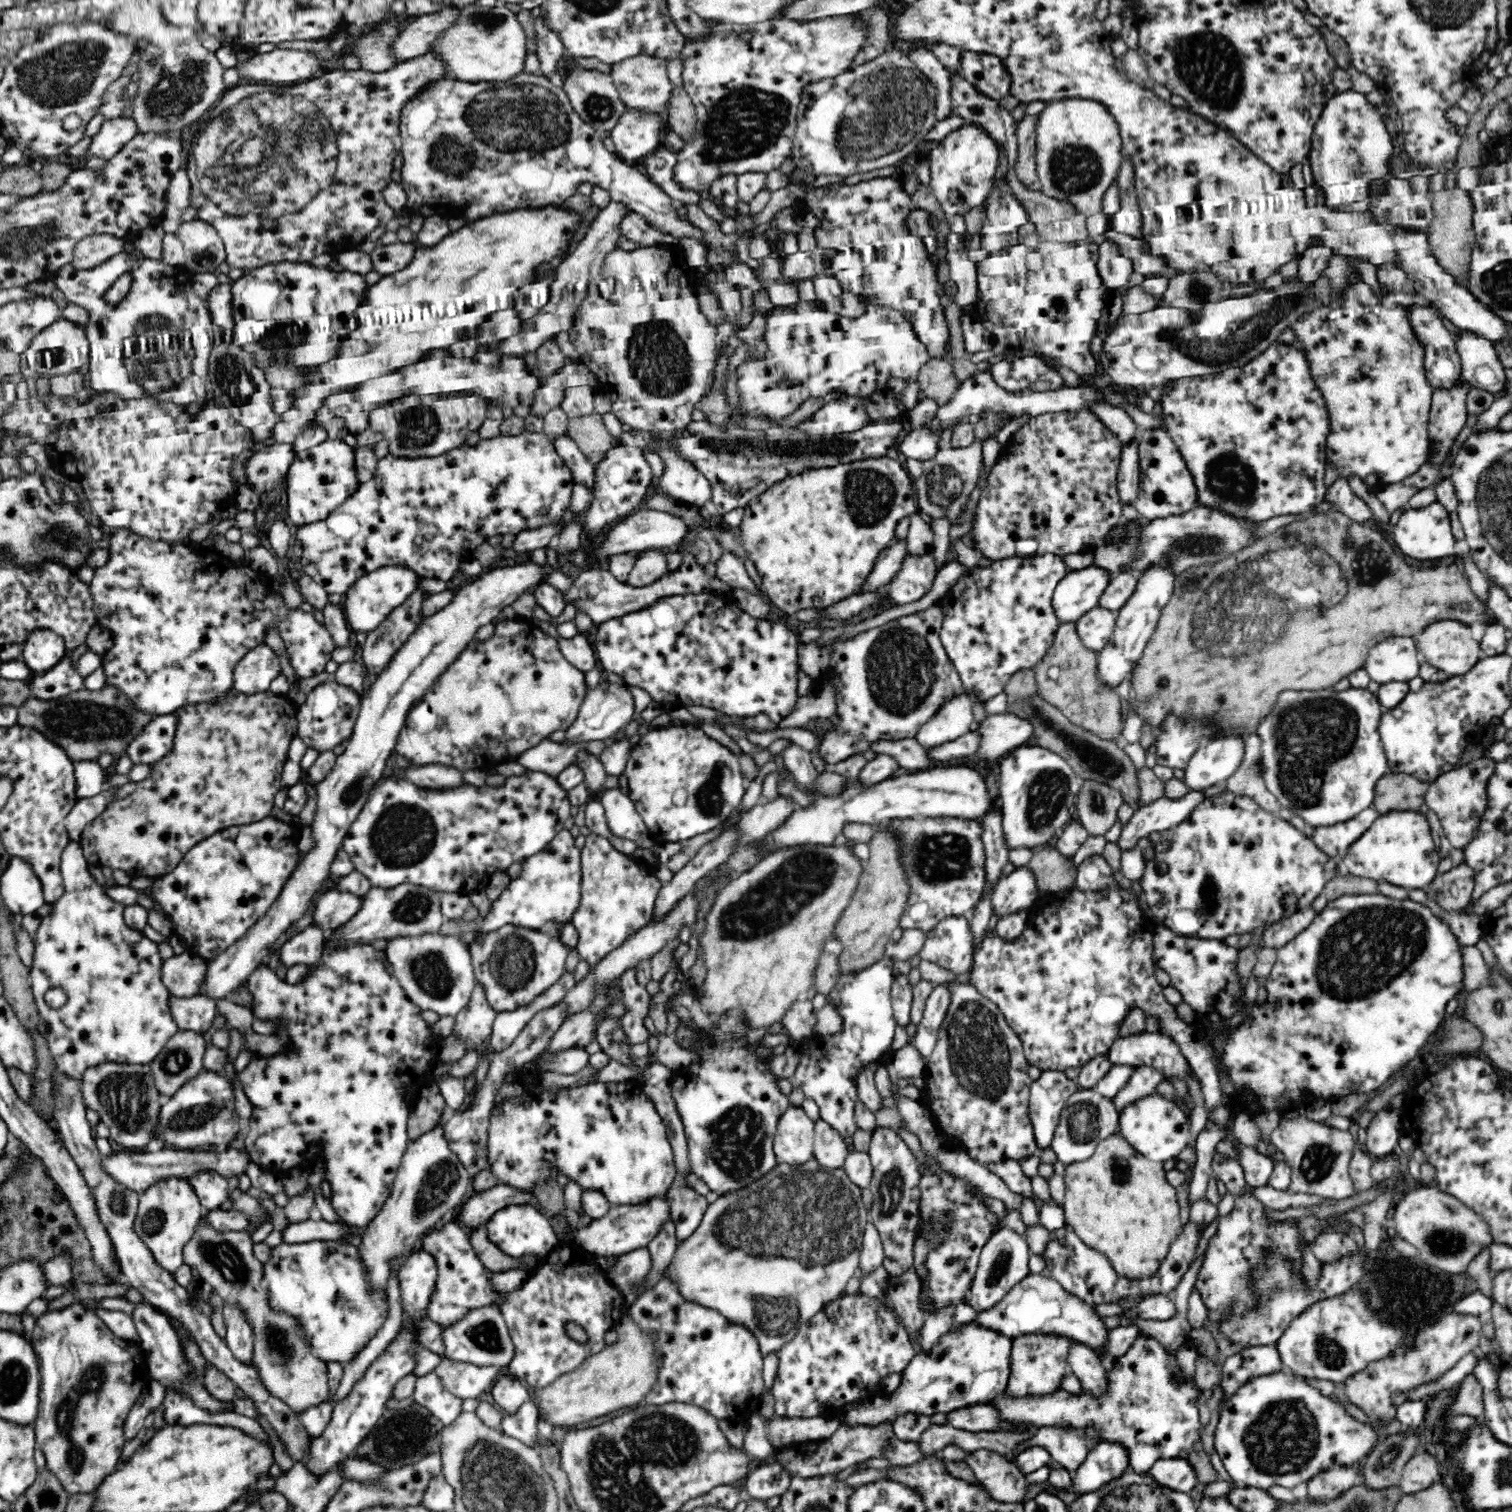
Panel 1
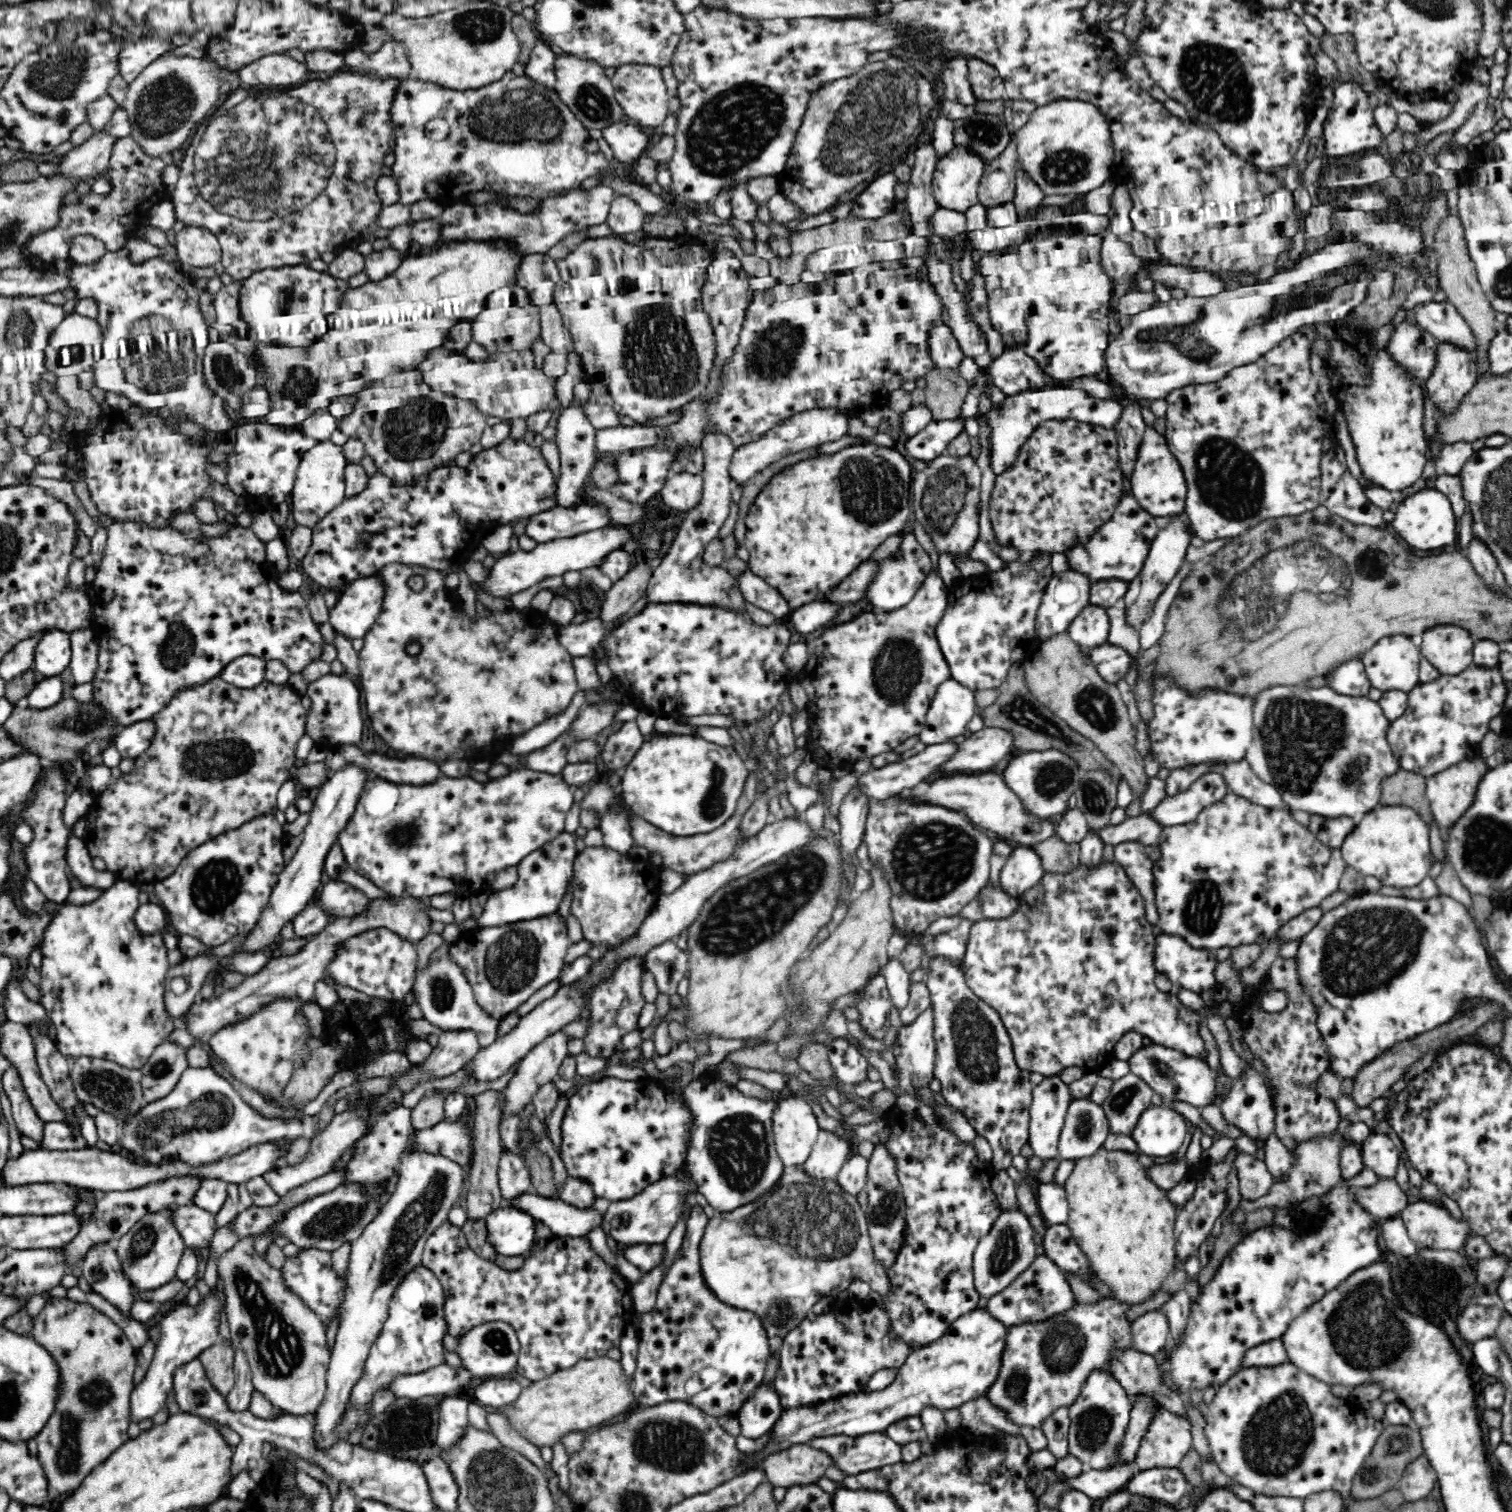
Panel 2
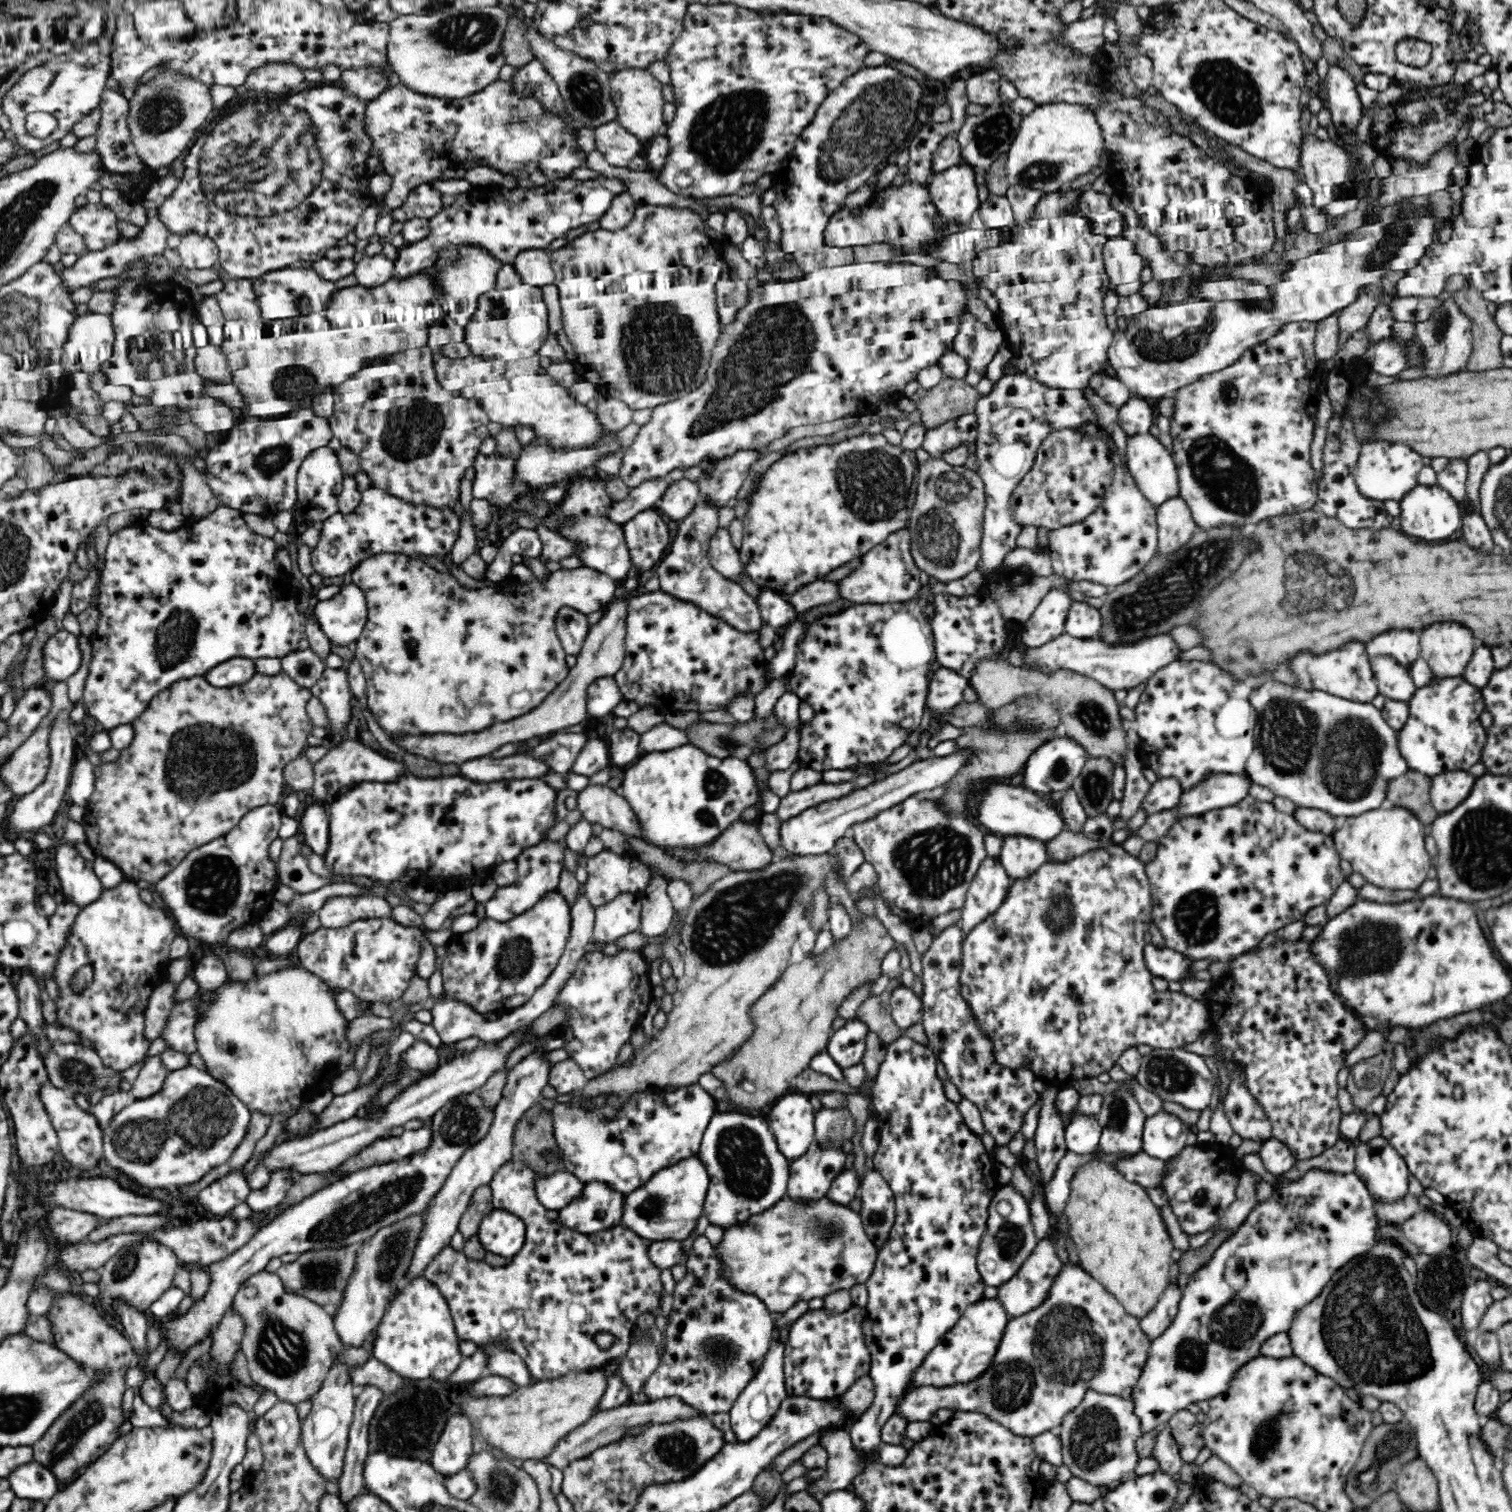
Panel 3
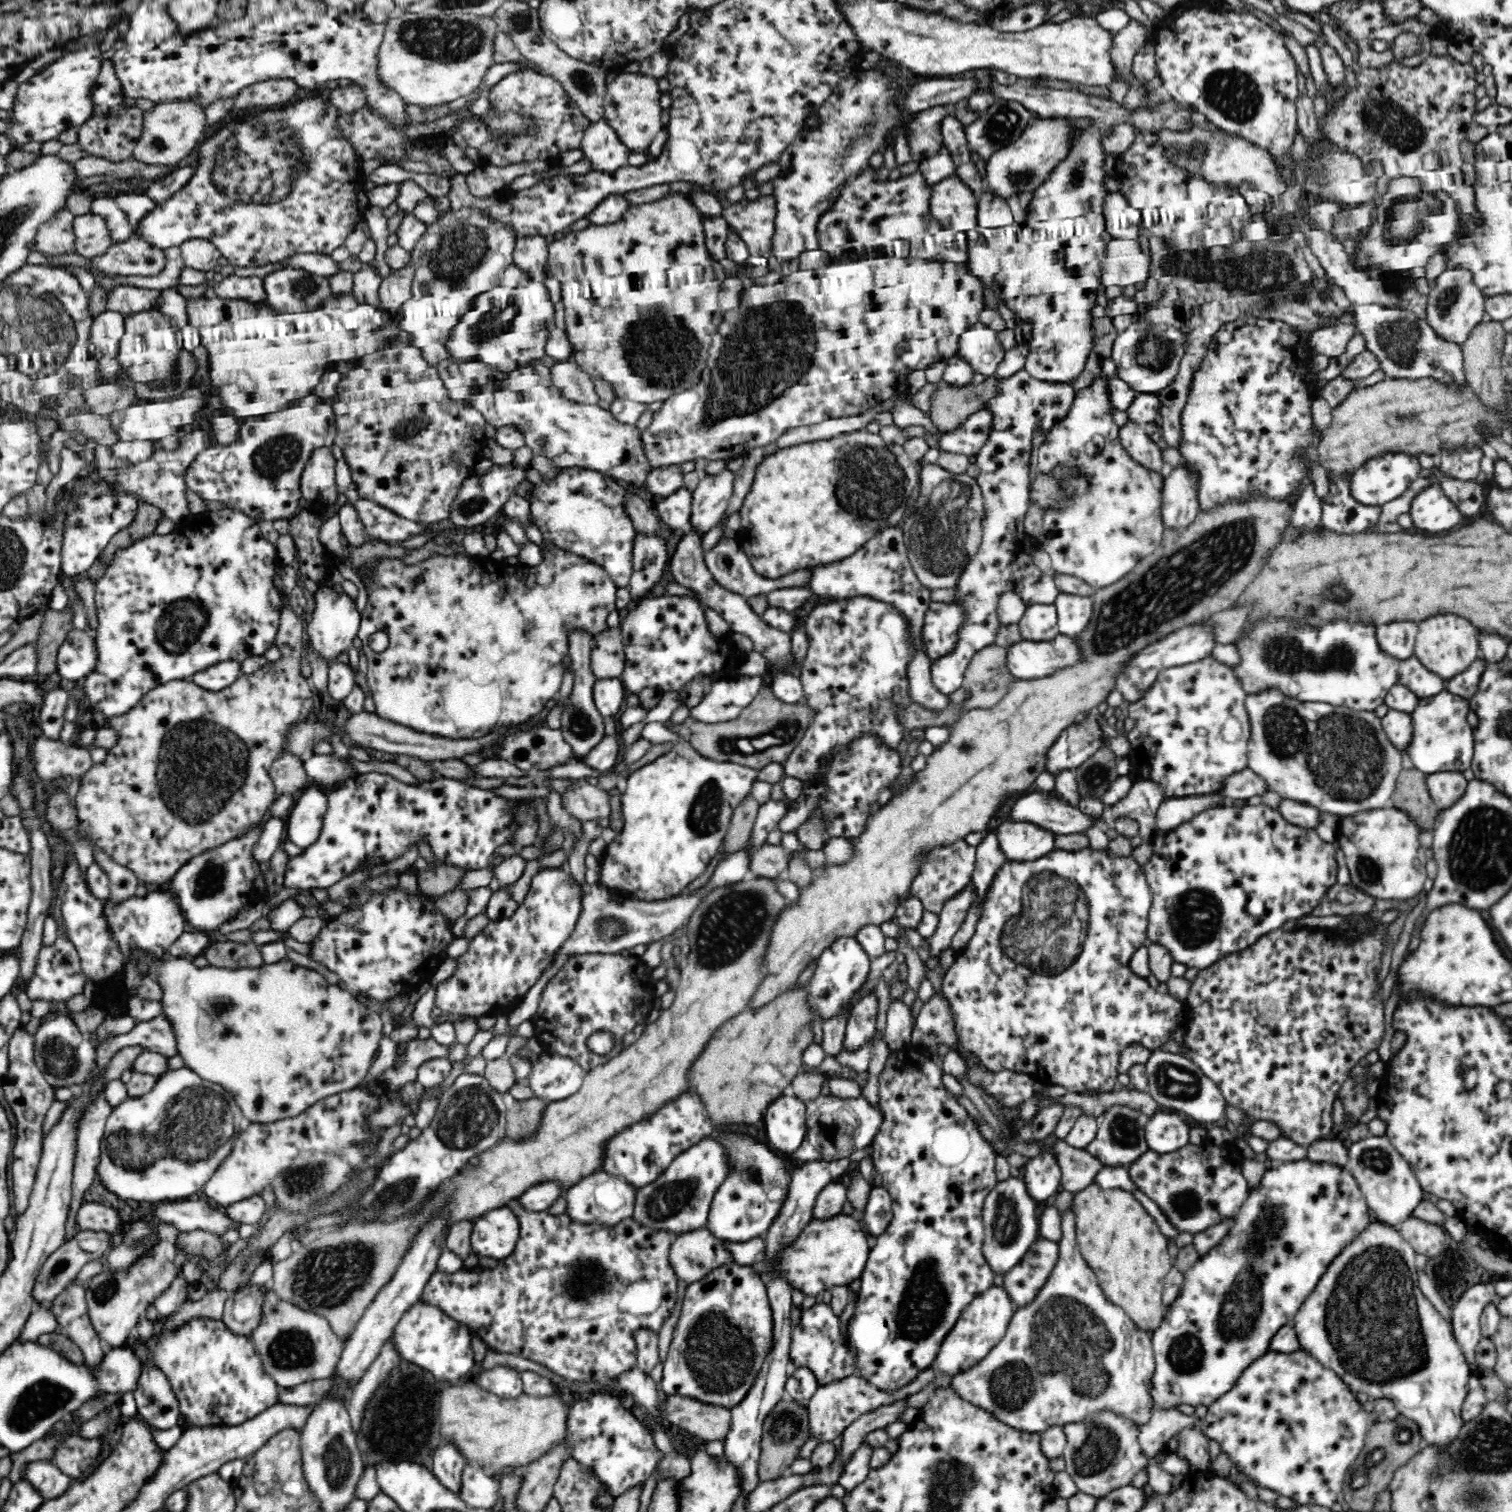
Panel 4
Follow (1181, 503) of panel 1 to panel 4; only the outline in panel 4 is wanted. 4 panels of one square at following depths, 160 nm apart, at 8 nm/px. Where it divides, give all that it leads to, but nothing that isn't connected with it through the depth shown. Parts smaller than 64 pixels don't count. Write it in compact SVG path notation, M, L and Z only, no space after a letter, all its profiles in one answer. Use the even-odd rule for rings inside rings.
M1126 422L1119 428L1119 437L1122 446L1132 461L1138 463L1146 471L1162 475L1164 479L1168 472L1168 466L1164 464L1160 446L1146 433L1143 425Z

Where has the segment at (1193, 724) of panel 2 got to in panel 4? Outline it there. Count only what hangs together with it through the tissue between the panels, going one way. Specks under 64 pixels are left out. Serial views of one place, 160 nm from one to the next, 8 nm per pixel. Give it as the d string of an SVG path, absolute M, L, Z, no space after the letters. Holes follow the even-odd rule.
M1212 656L1161 670L1154 684L1146 689L1142 698L1129 702L1125 712L1129 721L1126 735L1132 743L1129 757L1138 779L1158 782L1164 787L1167 799L1215 792L1222 781L1248 764L1251 736L1250 715L1245 705L1248 695L1237 671Z

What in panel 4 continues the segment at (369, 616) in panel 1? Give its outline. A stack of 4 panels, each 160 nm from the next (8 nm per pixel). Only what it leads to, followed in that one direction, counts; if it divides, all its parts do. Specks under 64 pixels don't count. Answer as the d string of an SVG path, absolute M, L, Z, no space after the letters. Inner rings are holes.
M319 586L314 599L314 611L308 621L306 632L310 646L322 653L322 657L330 660L341 652L347 651L357 640L357 634L362 622L362 613L356 606L356 600L349 593L338 594L330 586Z

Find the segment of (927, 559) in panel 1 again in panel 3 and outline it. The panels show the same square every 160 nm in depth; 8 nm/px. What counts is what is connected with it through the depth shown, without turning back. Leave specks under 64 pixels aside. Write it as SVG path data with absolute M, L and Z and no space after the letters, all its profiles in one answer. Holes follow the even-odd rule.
M908 527L891 534L880 545L864 554L860 570L856 574L850 574L850 578L842 582L840 596L857 605L886 605L898 602L911 604L922 584L922 569L916 565L912 556L913 546L912 533Z

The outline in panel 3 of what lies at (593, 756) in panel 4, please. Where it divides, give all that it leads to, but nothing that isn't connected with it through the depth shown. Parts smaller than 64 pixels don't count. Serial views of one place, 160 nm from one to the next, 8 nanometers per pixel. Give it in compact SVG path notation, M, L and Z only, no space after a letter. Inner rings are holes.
M589 739L574 761L572 774L591 777L610 765L607 743L600 739Z

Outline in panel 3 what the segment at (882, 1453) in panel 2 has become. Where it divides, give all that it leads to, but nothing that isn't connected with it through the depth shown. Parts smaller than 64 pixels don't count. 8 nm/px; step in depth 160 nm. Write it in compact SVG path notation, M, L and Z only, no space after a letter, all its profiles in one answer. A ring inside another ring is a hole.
M846 1429L821 1433L815 1444L826 1451L827 1466L823 1476L808 1486L814 1497L818 1494L827 1495L833 1490L846 1489L858 1474L864 1472L866 1466L879 1464L882 1460L880 1446L862 1453L862 1449L854 1445L852 1435Z

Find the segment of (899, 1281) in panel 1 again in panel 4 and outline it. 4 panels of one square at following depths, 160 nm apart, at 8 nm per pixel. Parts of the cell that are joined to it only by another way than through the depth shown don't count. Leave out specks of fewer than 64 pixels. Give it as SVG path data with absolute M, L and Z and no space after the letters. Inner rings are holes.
M838 1213L828 1218L813 1216L793 1241L782 1246L773 1257L766 1256L765 1260L755 1262L752 1267L765 1284L773 1279L784 1279L792 1291L800 1290L806 1297L816 1297L834 1286L858 1283L870 1250L866 1232L860 1220L853 1215Z

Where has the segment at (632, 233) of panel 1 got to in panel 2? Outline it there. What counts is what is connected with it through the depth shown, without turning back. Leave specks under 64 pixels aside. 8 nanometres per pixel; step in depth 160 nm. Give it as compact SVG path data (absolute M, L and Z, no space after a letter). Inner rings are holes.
M619 195L611 202L608 226L618 235L642 231L644 211L626 195Z

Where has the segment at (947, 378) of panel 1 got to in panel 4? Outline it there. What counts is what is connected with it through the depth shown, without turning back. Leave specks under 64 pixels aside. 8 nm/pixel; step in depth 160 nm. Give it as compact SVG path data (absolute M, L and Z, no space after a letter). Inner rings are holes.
M988 376L982 384L973 386L970 383L960 388L948 382L940 382L928 410L931 427L944 432L960 426L968 416L982 410L986 400L998 394L998 380L1004 379Z

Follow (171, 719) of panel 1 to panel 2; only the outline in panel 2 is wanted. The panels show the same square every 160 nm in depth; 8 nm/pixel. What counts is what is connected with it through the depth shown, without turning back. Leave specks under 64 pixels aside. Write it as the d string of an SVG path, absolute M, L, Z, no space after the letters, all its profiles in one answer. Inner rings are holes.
M152 719L134 722L119 731L118 738L114 738L113 744L122 758L137 760L142 756L142 752L146 752L152 746L156 732L156 722Z

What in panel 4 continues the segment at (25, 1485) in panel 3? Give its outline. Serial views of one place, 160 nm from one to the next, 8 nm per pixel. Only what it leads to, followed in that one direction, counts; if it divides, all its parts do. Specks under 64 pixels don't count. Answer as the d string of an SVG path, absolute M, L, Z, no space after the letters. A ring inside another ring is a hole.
M48 1461L25 1463L20 1479L27 1482L46 1501L66 1492L73 1481L53 1462Z

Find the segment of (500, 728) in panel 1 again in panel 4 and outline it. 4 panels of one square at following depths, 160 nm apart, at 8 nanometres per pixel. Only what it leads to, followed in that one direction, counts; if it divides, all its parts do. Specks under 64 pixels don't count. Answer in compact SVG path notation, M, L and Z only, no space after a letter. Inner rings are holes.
M544 540L543 544L552 546L548 549L545 545L540 545L542 550L542 562L536 566L536 568L530 568L529 566L522 566L519 560L508 561L501 560L496 561L490 556L484 557L482 555L476 555L473 557L466 558L461 554L452 554L452 556L444 556L440 554L433 554L427 559L418 562L417 564L404 564L402 560L397 558L388 558L388 557L380 557L375 560L369 560L364 566L360 567L358 574L362 574L361 582L363 582L363 586L365 587L365 591L368 594L368 600L366 600L366 606L364 606L364 610L362 610L362 622L360 622L360 630L357 634L357 640L362 644L362 654L366 656L367 662L367 680L368 686L371 690L371 696L375 702L375 713L384 720L394 722L396 724L405 726L406 728L414 729L421 733L426 734L438 734L438 736L450 736L450 738L478 738L478 736L484 736L484 734L488 734L492 728L496 725L509 725L521 723L522 721L528 720L532 718L535 714L538 714L544 706L546 706L546 702L548 700L554 699L558 695L558 691L560 690L560 685L562 682L562 676L564 674L564 656L567 654L568 645L567 645L567 634L570 629L588 629L590 633L594 634L600 632L604 627L607 626L606 620L610 612L614 612L616 609L616 590L618 590L618 585L614 583L614 579L610 577L610 574L606 572L601 566L596 564L592 564L592 562L587 561L585 558L581 556L576 556L575 554L567 553L565 550L560 550L555 548L550 542ZM376 632L386 632L389 638L389 646L386 650L381 652L376 652L370 648L368 645L368 640L370 640L370 636L372 634L376 634Z

